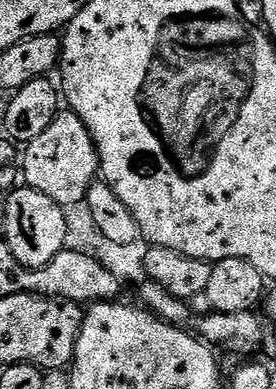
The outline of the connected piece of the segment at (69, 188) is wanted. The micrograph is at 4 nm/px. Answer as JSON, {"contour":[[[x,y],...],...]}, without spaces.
{"contour":[[[59,111],[58,117],[30,144],[25,145],[20,156],[20,176],[25,187],[40,194],[48,194],[52,202],[63,206],[81,205],[86,199],[88,190],[99,175],[98,151],[92,134],[75,112]]]}

